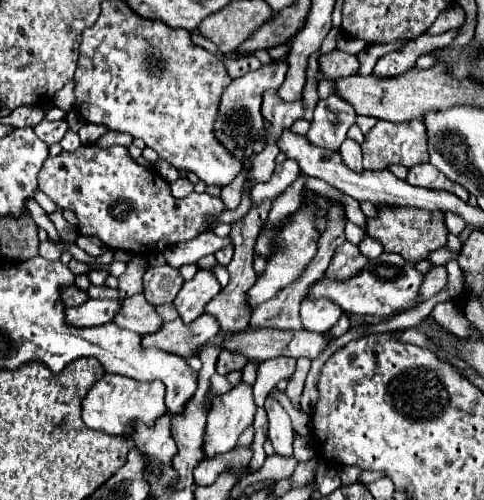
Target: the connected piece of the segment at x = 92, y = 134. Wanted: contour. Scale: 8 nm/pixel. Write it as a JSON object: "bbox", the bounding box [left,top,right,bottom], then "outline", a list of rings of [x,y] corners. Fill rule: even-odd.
{"bbox":[79,124,107,144],"outline":[[[83,124],[79,130],[79,138],[83,144],[95,144],[99,136],[103,136],[107,132],[107,128],[97,126],[97,124]]]}

